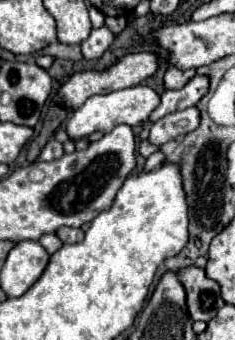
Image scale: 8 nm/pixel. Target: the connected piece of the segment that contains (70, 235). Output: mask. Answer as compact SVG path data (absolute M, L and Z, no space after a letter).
M67 226L59 228L55 234L61 238L63 244L75 244L75 242L81 242L83 236L85 236L81 228L67 228Z

